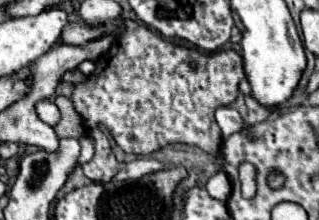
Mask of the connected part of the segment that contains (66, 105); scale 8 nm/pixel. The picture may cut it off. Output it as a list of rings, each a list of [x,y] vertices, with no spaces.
[[[56,96],[54,98],[54,104],[58,106],[58,110],[62,114],[60,122],[54,126],[56,134],[60,138],[80,138],[84,134],[82,118],[76,114],[76,110],[72,106],[72,100],[66,98],[66,96]]]

